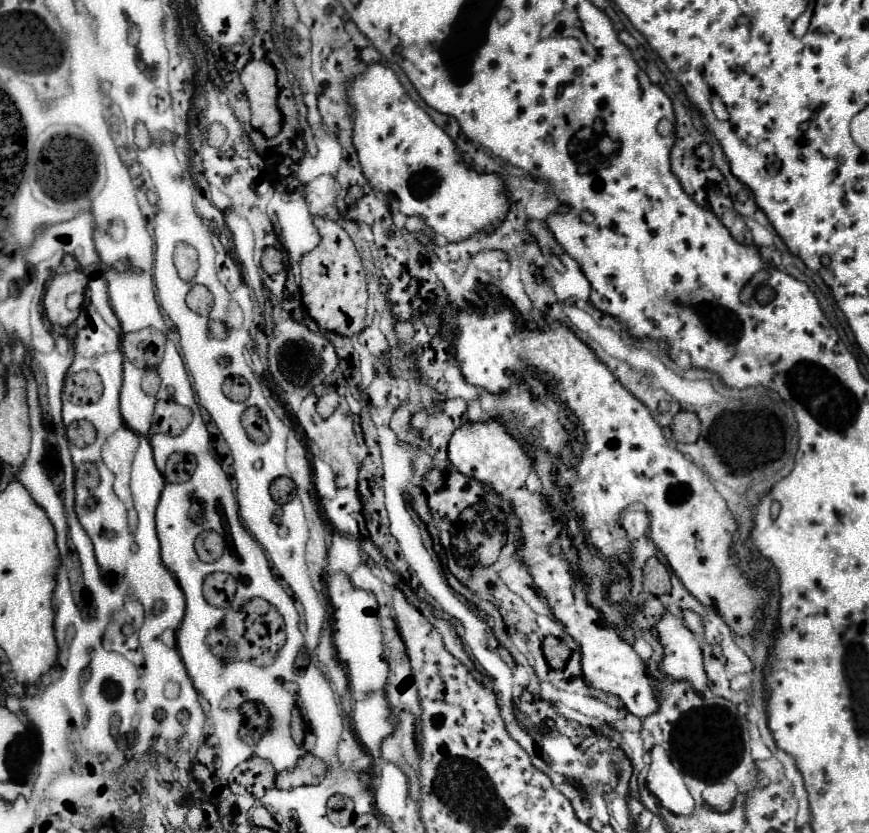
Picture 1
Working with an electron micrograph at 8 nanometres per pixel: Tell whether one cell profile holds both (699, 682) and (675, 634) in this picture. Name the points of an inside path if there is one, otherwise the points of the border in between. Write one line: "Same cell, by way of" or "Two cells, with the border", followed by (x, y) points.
Same cell, by way of (691, 664)

